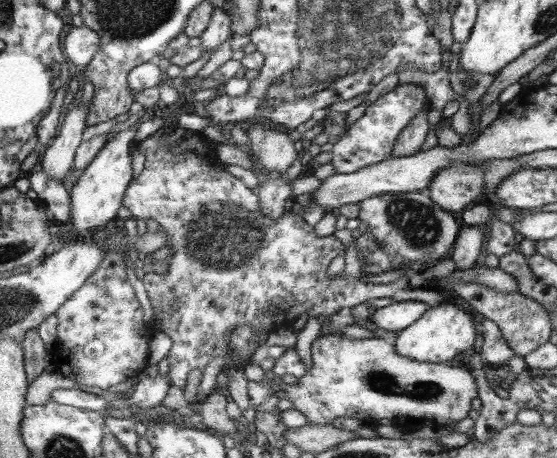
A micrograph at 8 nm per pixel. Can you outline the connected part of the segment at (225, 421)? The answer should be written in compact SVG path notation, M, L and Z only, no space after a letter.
M213 391L205 401L200 404L200 415L203 421L201 425L210 431L216 431L223 435L234 435L238 427L233 419L226 412L228 399Z

